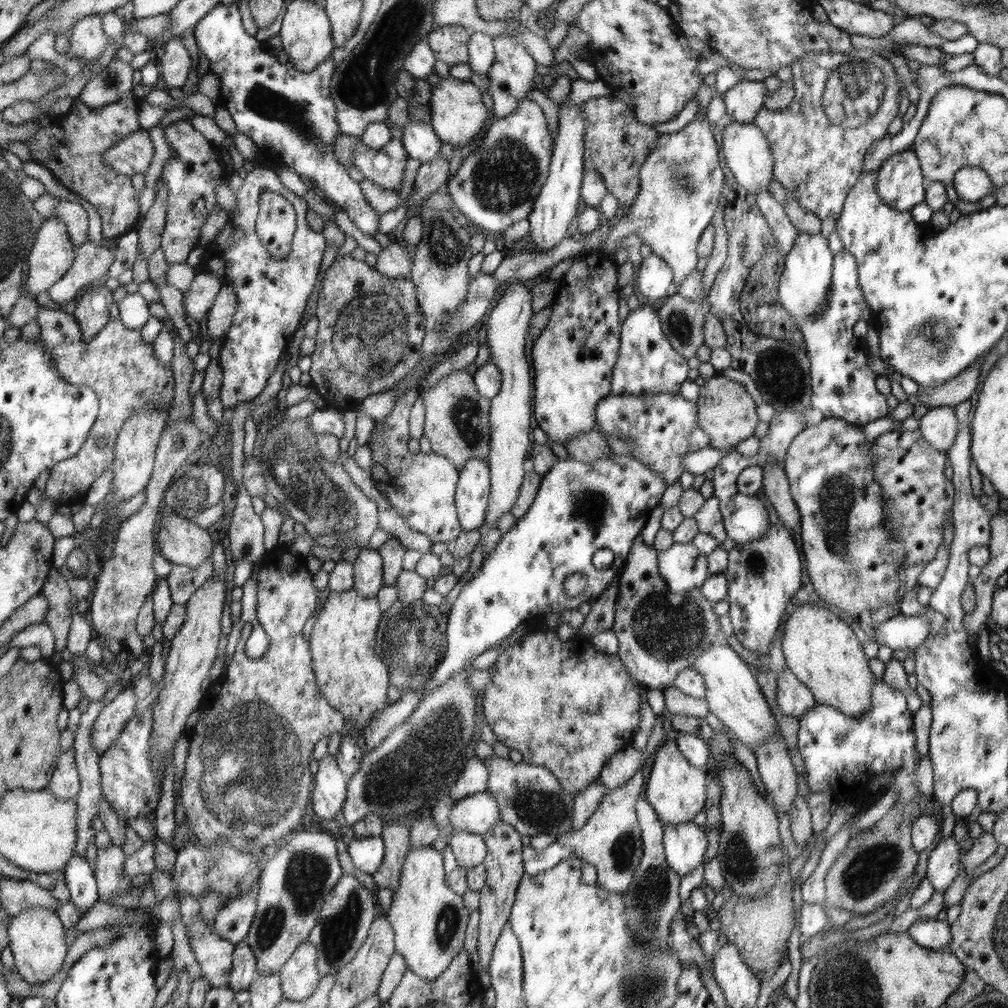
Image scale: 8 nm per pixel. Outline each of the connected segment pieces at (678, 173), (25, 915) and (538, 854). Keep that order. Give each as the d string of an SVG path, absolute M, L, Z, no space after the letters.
M704 82L700 86L700 92L696 92L699 106L698 116L684 130L660 136L659 143L651 150L651 154L647 156L646 162L643 163L643 168L639 172L642 179L642 190L639 191L638 198L630 208L624 208L624 215L614 229L604 228L602 251L606 253L615 252L616 245L624 236L630 236L630 234L640 236L643 244L649 245L651 252L662 258L672 269L674 278L671 293L678 292L678 290L674 290L674 286L679 288L684 280L697 270L699 240L702 238L703 232L710 226L715 210L719 207L718 200L720 200L720 196L723 196L725 184L724 174L720 168L720 152L718 152L718 144L712 134L714 130L710 130L710 124L706 122L706 110L713 96L714 90Z
M29 908L11 917L8 925L10 948L15 961L15 971L28 984L50 981L64 966L66 960L66 938L58 915L54 916L48 908Z
M558 841L544 850L524 847L524 868L528 876L534 876L555 867L561 860L574 857L575 854L569 846L563 846Z

